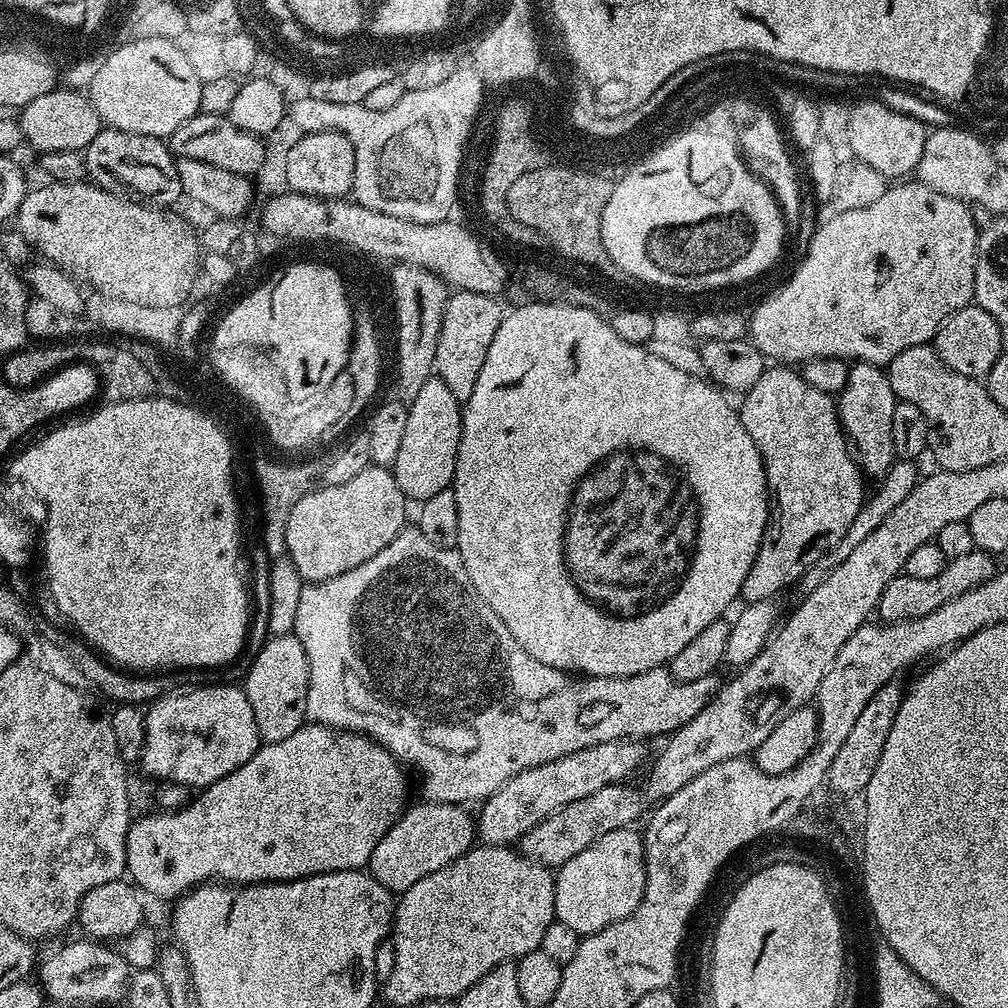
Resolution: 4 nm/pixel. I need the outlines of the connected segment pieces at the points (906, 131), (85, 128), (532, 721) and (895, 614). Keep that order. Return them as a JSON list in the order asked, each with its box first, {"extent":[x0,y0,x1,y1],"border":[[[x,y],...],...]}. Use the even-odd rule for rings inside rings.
[{"extent":[846,98,926,178],"border":[[[876,98],[851,105],[846,144],[852,147],[852,156],[866,166],[874,166],[885,178],[908,178],[915,173],[922,158],[926,125],[922,121],[896,113]],[[896,176],[896,177],[892,177]]]},{"extent":[18,87,102,153],"border":[[[57,87],[55,92],[42,94],[34,98],[25,108],[19,109],[18,119],[22,126],[25,141],[37,148],[37,153],[45,152],[78,152],[83,153],[90,142],[94,142],[94,134],[102,127],[100,115],[92,105],[91,99],[83,91]]]},{"extent":[267,526,718,806],"border":[[[405,526],[403,530],[394,538],[394,542],[390,542],[390,546],[386,546],[378,554],[374,554],[374,558],[370,558],[366,562],[362,562],[362,566],[354,566],[354,570],[346,570],[342,574],[338,574],[329,580],[319,582],[308,582],[303,585],[304,589],[300,592],[302,581],[298,570],[292,565],[291,560],[287,558],[276,558],[271,561],[272,568],[267,569],[268,581],[270,582],[270,622],[268,623],[269,633],[273,636],[287,636],[294,629],[294,635],[298,638],[298,642],[302,642],[302,650],[306,650],[306,662],[310,666],[310,686],[306,694],[306,717],[314,724],[327,724],[333,728],[343,728],[350,732],[359,732],[365,736],[369,736],[372,740],[377,740],[392,756],[395,756],[400,761],[401,765],[409,766],[413,764],[422,775],[424,780],[424,796],[425,801],[434,804],[458,804],[461,806],[467,805],[467,800],[476,800],[475,802],[483,802],[489,796],[494,795],[498,789],[514,774],[522,774],[522,770],[530,770],[534,766],[542,766],[546,762],[554,762],[554,758],[566,758],[566,754],[574,754],[578,750],[586,750],[590,746],[598,746],[602,742],[610,742],[611,740],[622,740],[625,738],[645,738],[644,736],[660,736],[671,734],[679,730],[686,722],[690,722],[690,718],[694,718],[694,714],[698,714],[702,710],[702,706],[706,706],[709,700],[716,694],[718,680],[715,675],[707,676],[706,678],[698,678],[694,682],[680,682],[675,680],[668,673],[667,667],[655,668],[649,672],[642,674],[634,674],[633,676],[619,676],[618,678],[606,678],[605,676],[581,676],[579,674],[569,674],[554,666],[546,666],[546,662],[538,662],[538,658],[534,658],[530,654],[526,654],[526,650],[522,650],[522,646],[518,646],[518,642],[514,638],[514,634],[510,634],[510,630],[506,630],[506,626],[502,622],[502,618],[498,618],[498,614],[494,614],[494,610],[490,610],[490,606],[486,606],[486,602],[482,598],[482,594],[478,594],[478,590],[474,590],[474,582],[470,582],[470,574],[466,574],[466,566],[462,562],[459,551],[456,548],[443,548],[442,546],[434,546],[434,542],[429,542],[426,539],[426,534],[422,534],[420,529],[415,526]],[[476,752],[476,764],[468,764],[467,756],[472,756]]]},{"extent":[879,550,998,622],"border":[[[973,550],[970,554],[948,560],[938,578],[910,578],[903,574],[894,577],[880,595],[879,619],[884,622],[913,620],[938,610],[938,606],[950,602],[950,598],[958,598],[958,594],[966,594],[966,590],[974,590],[974,586],[992,579],[998,571],[998,565],[992,560],[995,559],[989,553]]]}]

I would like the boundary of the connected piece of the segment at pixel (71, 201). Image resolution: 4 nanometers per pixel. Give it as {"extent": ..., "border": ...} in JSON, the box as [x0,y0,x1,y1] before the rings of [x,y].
{"extent":[14,182,202,306],"border":[[[53,182],[44,190],[29,192],[14,220],[20,223],[21,236],[45,261],[75,274],[89,289],[122,302],[181,306],[191,297],[191,287],[202,271],[202,245],[182,217],[126,200],[91,182]]]}

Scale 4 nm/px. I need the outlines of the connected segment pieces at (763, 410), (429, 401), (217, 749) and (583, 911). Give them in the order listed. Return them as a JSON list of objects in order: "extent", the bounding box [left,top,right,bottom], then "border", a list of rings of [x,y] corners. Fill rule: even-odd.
[{"extent":[738,366,866,604],"border":[[[768,366],[765,367],[762,378],[758,378],[758,382],[754,382],[754,386],[750,386],[750,390],[743,393],[741,404],[738,404],[740,413],[740,421],[742,426],[746,426],[746,434],[750,434],[750,438],[754,438],[754,446],[758,446],[758,454],[764,463],[764,473],[766,474],[766,482],[768,483],[768,524],[764,527],[764,537],[758,546],[758,554],[754,558],[754,566],[750,566],[750,574],[746,574],[746,582],[742,582],[739,599],[744,604],[753,604],[754,602],[762,602],[779,597],[779,592],[783,588],[788,588],[803,580],[806,570],[810,566],[814,566],[814,562],[818,562],[818,558],[822,558],[822,554],[826,554],[826,550],[830,550],[830,546],[834,546],[842,538],[842,534],[846,534],[846,530],[850,526],[850,522],[854,522],[858,510],[863,506],[866,499],[866,488],[864,492],[864,483],[866,477],[860,471],[860,465],[856,463],[856,457],[850,451],[847,436],[844,435],[844,427],[840,424],[840,413],[838,404],[833,397],[822,394],[822,390],[814,390],[814,386],[810,386],[810,382],[804,380],[803,375],[795,367],[792,366]]]},{"extent":[390,374,462,502],"border":[[[433,374],[423,383],[422,390],[408,405],[406,431],[398,458],[390,469],[402,494],[409,501],[419,502],[434,498],[434,494],[451,488],[454,470],[458,462],[458,442],[462,434],[462,404],[450,394],[450,386]]]},{"extent":[138,682,261,790],"border":[[[215,682],[216,684],[204,684],[201,688],[192,688],[189,692],[173,691],[165,694],[147,705],[144,715],[145,742],[144,749],[138,761],[138,767],[148,776],[153,776],[153,781],[167,782],[169,784],[184,784],[193,790],[203,790],[208,785],[218,782],[218,778],[226,778],[238,766],[242,766],[254,753],[260,749],[261,738],[258,734],[258,722],[254,722],[254,710],[250,710],[250,698],[246,698],[243,687],[237,686],[232,682]]]},{"extent":[554,826,648,938],"border":[[[632,826],[610,830],[610,834],[602,834],[600,840],[586,846],[586,850],[582,850],[582,854],[574,854],[574,858],[570,858],[570,862],[561,864],[555,873],[555,878],[554,906],[556,907],[556,919],[566,926],[570,926],[570,930],[577,932],[581,938],[592,936],[598,930],[634,914],[638,902],[642,902],[642,894],[648,881],[646,866],[644,865],[643,835]]]}]

